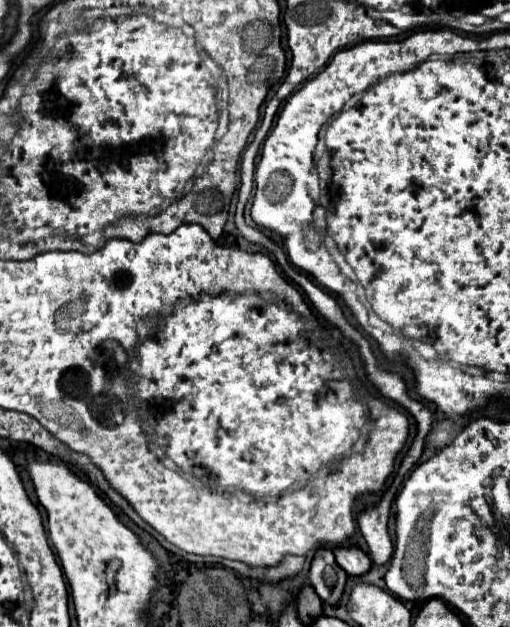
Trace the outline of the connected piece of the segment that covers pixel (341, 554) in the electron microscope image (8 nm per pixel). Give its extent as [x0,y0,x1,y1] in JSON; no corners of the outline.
[335,546,371,576]

